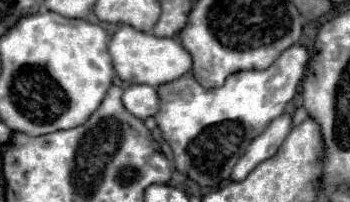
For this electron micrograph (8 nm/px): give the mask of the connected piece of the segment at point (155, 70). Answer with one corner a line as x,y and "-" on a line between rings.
120,26
120,30
112,36
110,56
118,78
126,84
148,84
158,88
160,84
178,80
192,70
190,54
182,48
178,38
158,38
154,34
138,32
130,26

